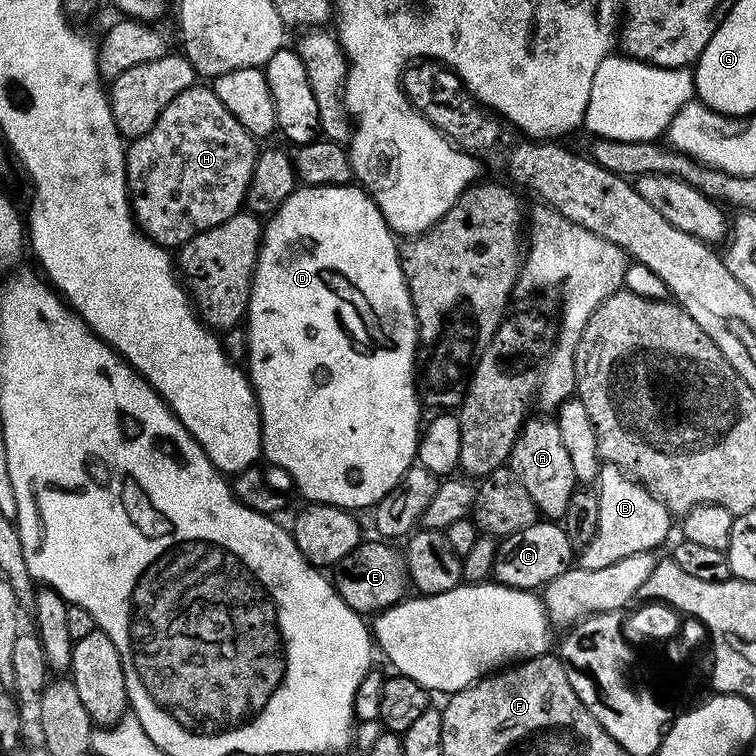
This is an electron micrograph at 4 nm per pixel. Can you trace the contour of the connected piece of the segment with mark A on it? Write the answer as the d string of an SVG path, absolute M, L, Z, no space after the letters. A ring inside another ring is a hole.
M555 419L523 421L523 427L516 434L512 454L506 461L507 467L517 480L526 486L526 494L530 494L532 503L537 509L548 512L563 513L568 500L578 487L574 474L574 466L570 463L570 454L566 454L566 445L562 443L562 434L558 430Z

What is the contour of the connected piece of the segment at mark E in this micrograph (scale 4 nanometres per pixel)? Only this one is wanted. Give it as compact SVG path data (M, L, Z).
M380 538L371 539L365 539L352 551L352 555L346 560L348 569L334 580L336 593L346 602L346 606L350 606L365 618L399 604L410 592L403 555L399 551L395 552L391 543Z

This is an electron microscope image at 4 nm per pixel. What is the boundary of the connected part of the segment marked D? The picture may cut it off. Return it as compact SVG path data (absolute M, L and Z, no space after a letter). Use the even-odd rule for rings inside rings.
M310 184L298 186L283 202L276 208L275 212L267 217L262 228L262 243L260 253L256 259L256 272L252 275L252 289L248 299L248 311L246 313L246 325L248 324L248 364L246 363L246 375L252 381L252 389L256 392L256 401L260 407L260 451L263 459L273 468L286 470L286 474L292 480L295 491L305 496L305 501L313 504L333 504L339 508L357 510L356 508L371 509L383 496L389 492L396 491L401 487L402 481L408 475L409 468L413 467L416 460L416 446L422 431L420 420L420 408L422 401L419 392L416 391L416 378L418 375L418 357L416 354L416 315L412 299L406 286L406 278L402 274L400 265L400 249L397 237L384 221L384 215L378 210L378 206L372 200L371 195L365 189L352 184Z

